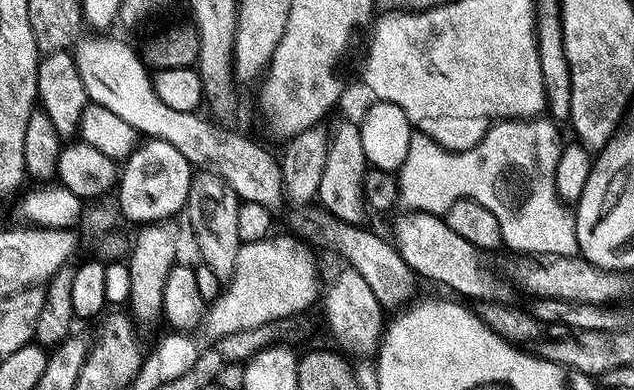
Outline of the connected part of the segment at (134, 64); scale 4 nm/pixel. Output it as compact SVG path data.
M87 35L81 36L74 46L74 56L78 73L88 100L93 105L107 107L114 111L121 119L126 119L130 127L134 127L137 134L148 139L171 143L176 139L176 115L174 107L166 107L162 99L152 86L152 77L146 68L141 54L136 53L124 41L119 41L112 35Z

